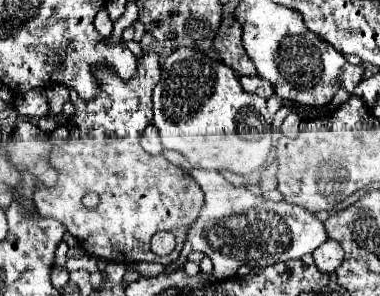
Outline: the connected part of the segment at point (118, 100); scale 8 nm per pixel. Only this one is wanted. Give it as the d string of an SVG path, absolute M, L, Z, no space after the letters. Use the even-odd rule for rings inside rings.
M144 51L138 59L136 75L130 81L120 79L118 75L112 75L108 71L100 73L100 95L92 101L82 101L76 91L70 89L70 101L74 105L74 113L68 117L68 139L62 145L52 147L50 151L50 163L60 171L58 183L52 187L44 187L40 181L34 183L34 203L42 217L50 217L60 221L70 235L74 235L86 253L116 261L116 263L164 263L170 265L180 257L180 251L184 247L184 235L188 235L188 223L196 221L196 215L200 215L200 207L204 205L204 193L200 185L188 175L184 169L172 165L164 155L150 155L140 147L142 131L152 125L152 89L156 81L160 79L160 67L154 67L154 59L158 53ZM86 193L98 193L100 203L94 209L88 209L82 205L82 197ZM158 231L170 231L176 237L176 247L170 255L158 257L150 249L150 239Z

